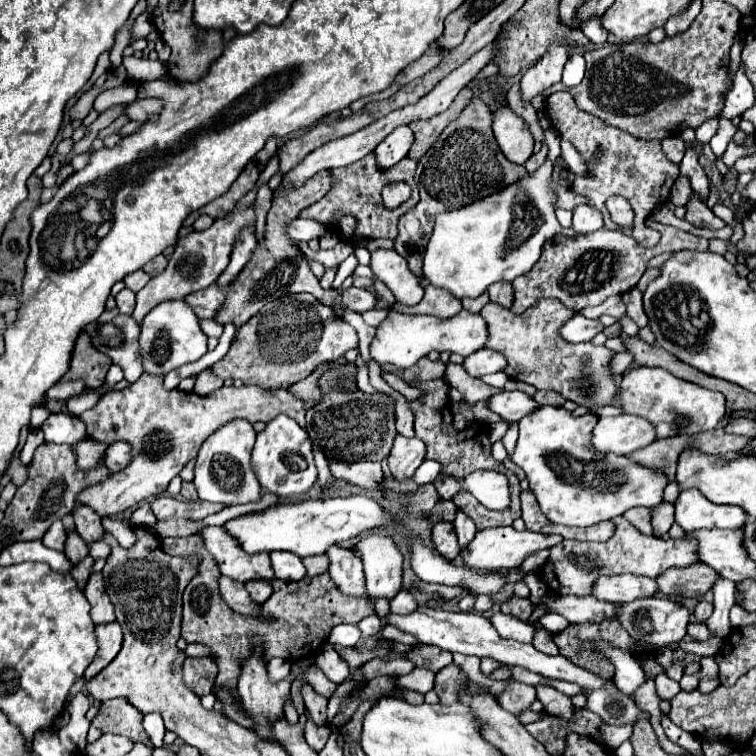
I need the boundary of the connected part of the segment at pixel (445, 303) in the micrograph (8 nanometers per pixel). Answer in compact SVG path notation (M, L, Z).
M426 286L426 294L424 294L424 300L420 302L420 308L406 310L406 306L396 306L396 304L392 308L398 312L406 312L406 314L430 314L430 316L438 316L438 318L456 316L463 309L462 302L458 298L448 294L446 290L438 290L434 286Z

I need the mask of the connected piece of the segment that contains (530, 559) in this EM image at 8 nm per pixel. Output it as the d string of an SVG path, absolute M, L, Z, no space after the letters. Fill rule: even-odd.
M544 549L529 555L521 565L522 570L526 574L537 571L545 564L549 555L550 549Z

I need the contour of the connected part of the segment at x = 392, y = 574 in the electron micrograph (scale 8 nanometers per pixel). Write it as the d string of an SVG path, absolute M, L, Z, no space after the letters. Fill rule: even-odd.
M380 528L368 530L358 536L354 550L360 554L366 576L366 590L370 598L394 598L402 588L404 556L394 538Z

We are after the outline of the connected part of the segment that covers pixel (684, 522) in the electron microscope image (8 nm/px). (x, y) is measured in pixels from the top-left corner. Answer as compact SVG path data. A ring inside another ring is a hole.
M684 490L676 506L676 522L682 530L698 530L698 528L724 528L724 530L738 530L746 524L746 512L738 506L718 506L708 502L700 490Z

